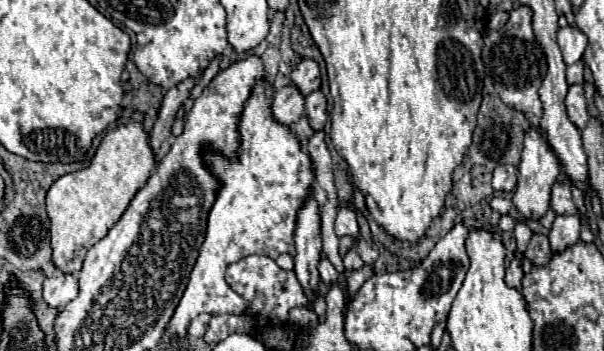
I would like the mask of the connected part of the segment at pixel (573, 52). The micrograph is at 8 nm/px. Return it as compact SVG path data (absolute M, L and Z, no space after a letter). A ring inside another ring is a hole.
M566 26L558 30L558 46L562 50L562 58L566 64L578 62L586 50L586 44L588 44L588 38L578 28Z

